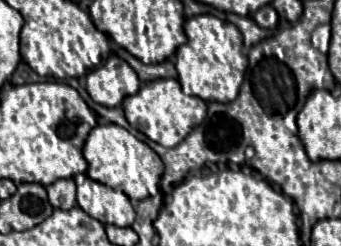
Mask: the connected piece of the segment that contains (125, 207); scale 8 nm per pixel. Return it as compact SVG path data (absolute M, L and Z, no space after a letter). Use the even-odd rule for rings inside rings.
M76 175L74 179L78 185L78 205L88 215L100 223L112 223L118 227L130 227L134 223L130 199L120 189L112 189L86 175Z

